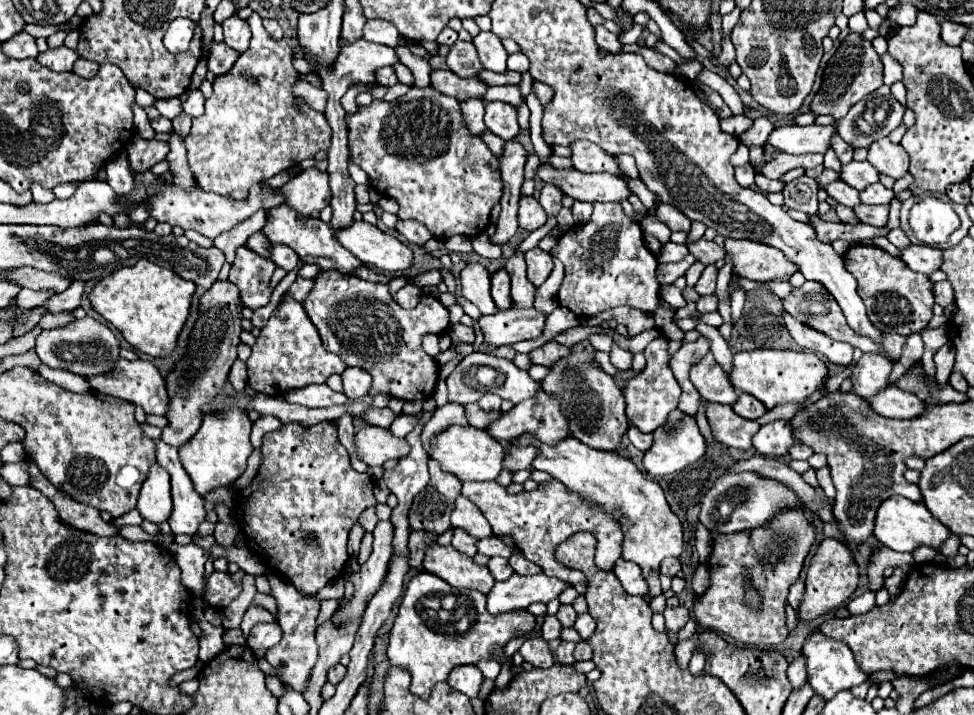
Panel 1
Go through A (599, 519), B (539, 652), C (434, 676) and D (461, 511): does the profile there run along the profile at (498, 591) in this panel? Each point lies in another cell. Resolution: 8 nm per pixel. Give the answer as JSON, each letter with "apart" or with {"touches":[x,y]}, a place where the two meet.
{"A":{"touches":[558,578]},"B":"apart","C":{"touches":[502,613]},"D":"apart"}

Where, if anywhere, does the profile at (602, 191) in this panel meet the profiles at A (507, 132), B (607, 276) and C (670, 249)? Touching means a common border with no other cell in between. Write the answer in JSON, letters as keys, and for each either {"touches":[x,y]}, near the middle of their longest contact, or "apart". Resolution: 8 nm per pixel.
{"A":"apart","B":{"touches":[606,201]},"C":"apart"}

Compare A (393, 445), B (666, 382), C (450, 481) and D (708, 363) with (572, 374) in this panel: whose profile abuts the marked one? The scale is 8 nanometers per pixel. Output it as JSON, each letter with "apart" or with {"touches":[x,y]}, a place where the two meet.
{"A":"apart","B":{"touches":[624,405]},"C":"apart","D":"apart"}

